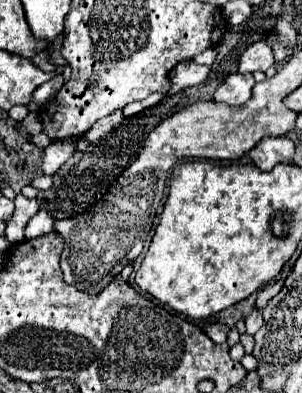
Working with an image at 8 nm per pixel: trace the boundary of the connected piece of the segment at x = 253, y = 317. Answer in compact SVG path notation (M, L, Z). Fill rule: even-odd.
M253 309L253 313L245 319L245 325L247 325L247 335L255 335L257 329L261 329L261 325L263 325L261 313L257 309Z

